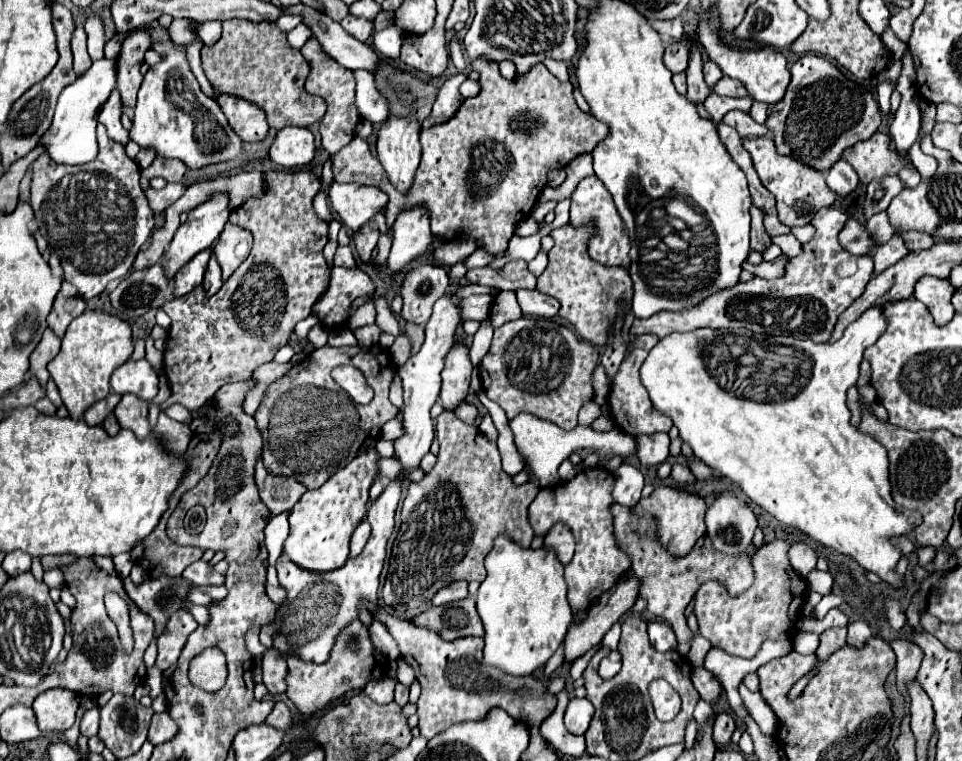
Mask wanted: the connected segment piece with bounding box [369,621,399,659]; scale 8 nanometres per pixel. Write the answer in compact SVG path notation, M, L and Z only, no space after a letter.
M373 621L373 625L369 627L369 635L371 635L373 645L375 645L383 655L387 655L389 659L399 657L399 647L397 647L395 639L389 635L389 631L385 629L385 625L383 625L383 623Z

